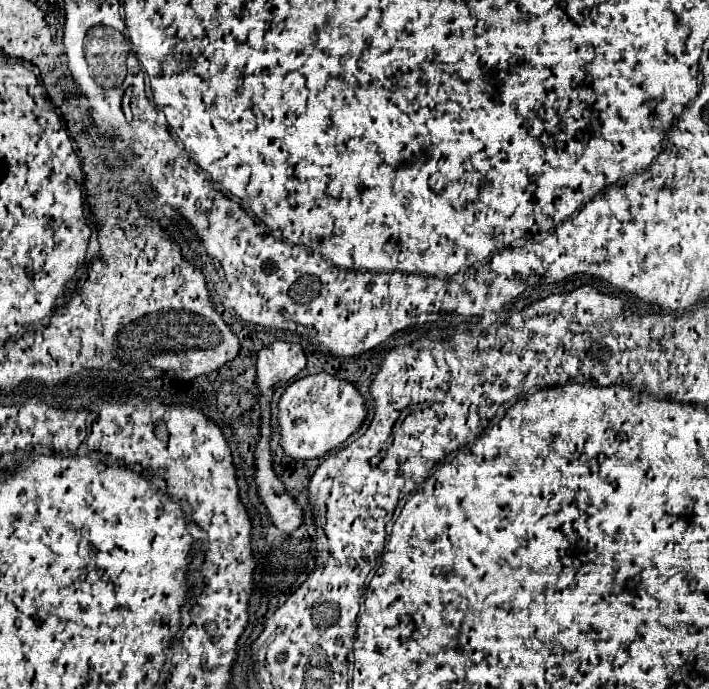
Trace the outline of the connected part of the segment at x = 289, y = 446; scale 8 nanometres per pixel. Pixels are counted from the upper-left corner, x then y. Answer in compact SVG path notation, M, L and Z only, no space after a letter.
M313 374L295 380L279 402L281 446L295 460L313 460L345 442L367 418L367 404L355 384L331 374Z

